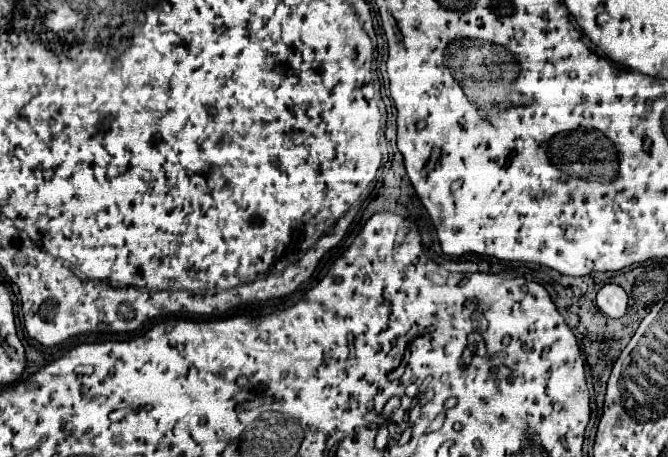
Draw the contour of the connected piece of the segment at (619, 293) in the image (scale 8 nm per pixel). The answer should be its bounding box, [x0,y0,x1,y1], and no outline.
[597,283,629,317]

